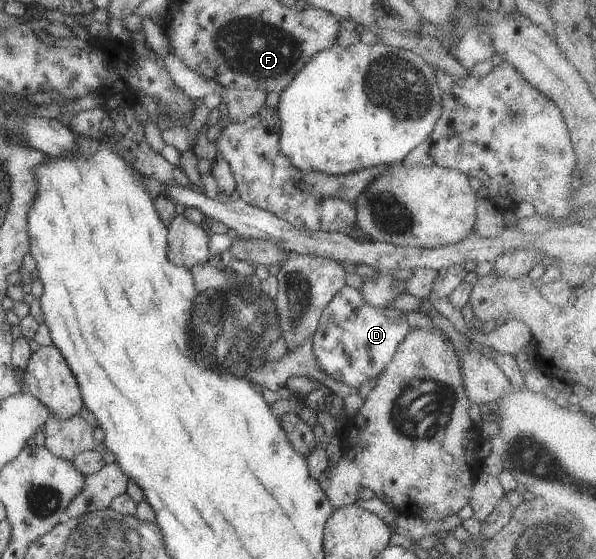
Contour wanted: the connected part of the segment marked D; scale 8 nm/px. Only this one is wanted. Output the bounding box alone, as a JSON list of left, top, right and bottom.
[312,285,410,389]

